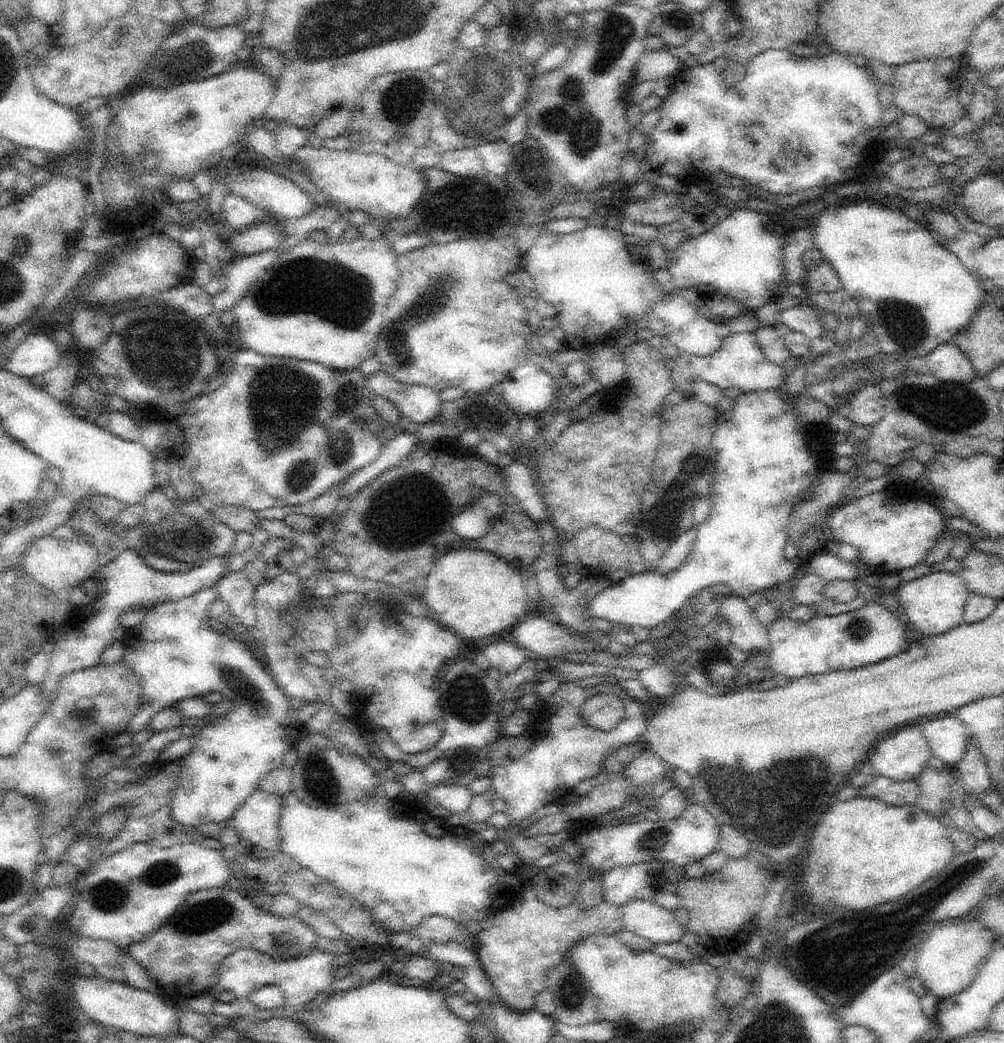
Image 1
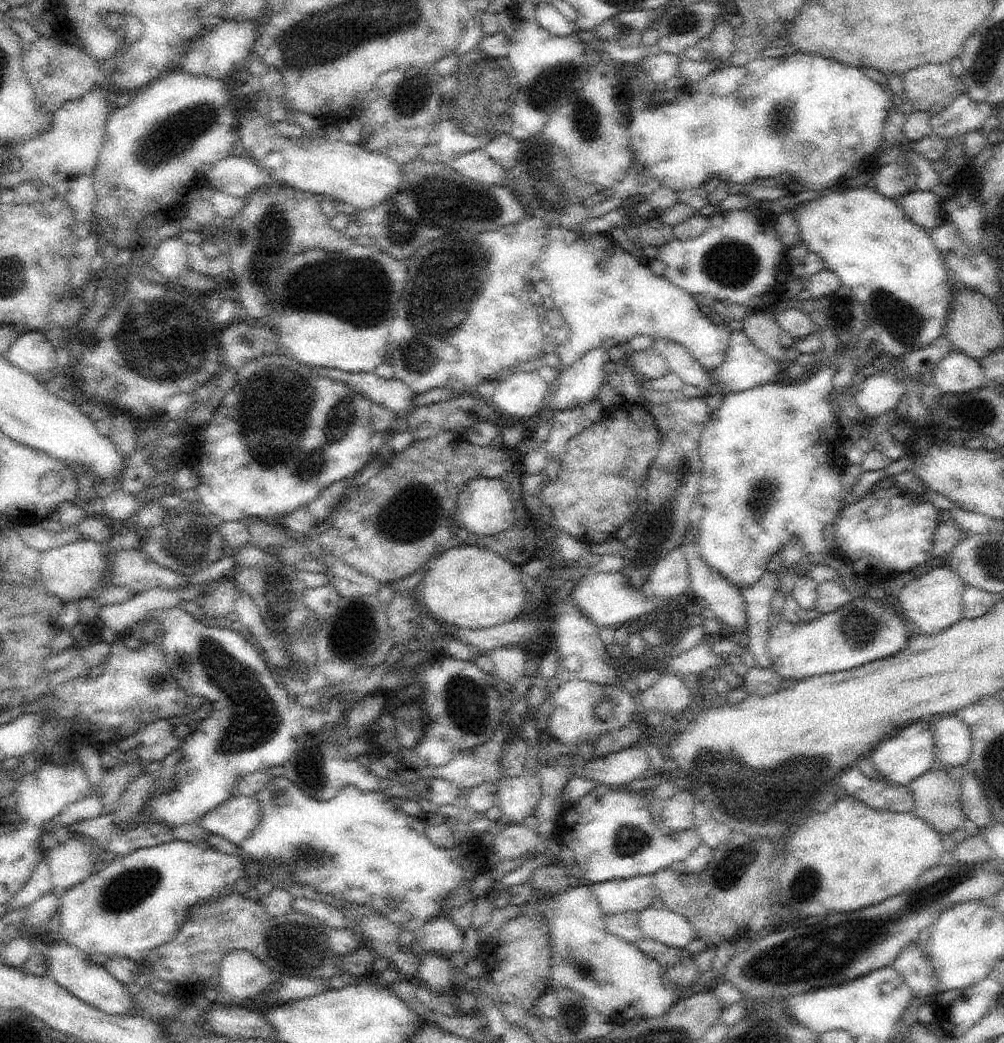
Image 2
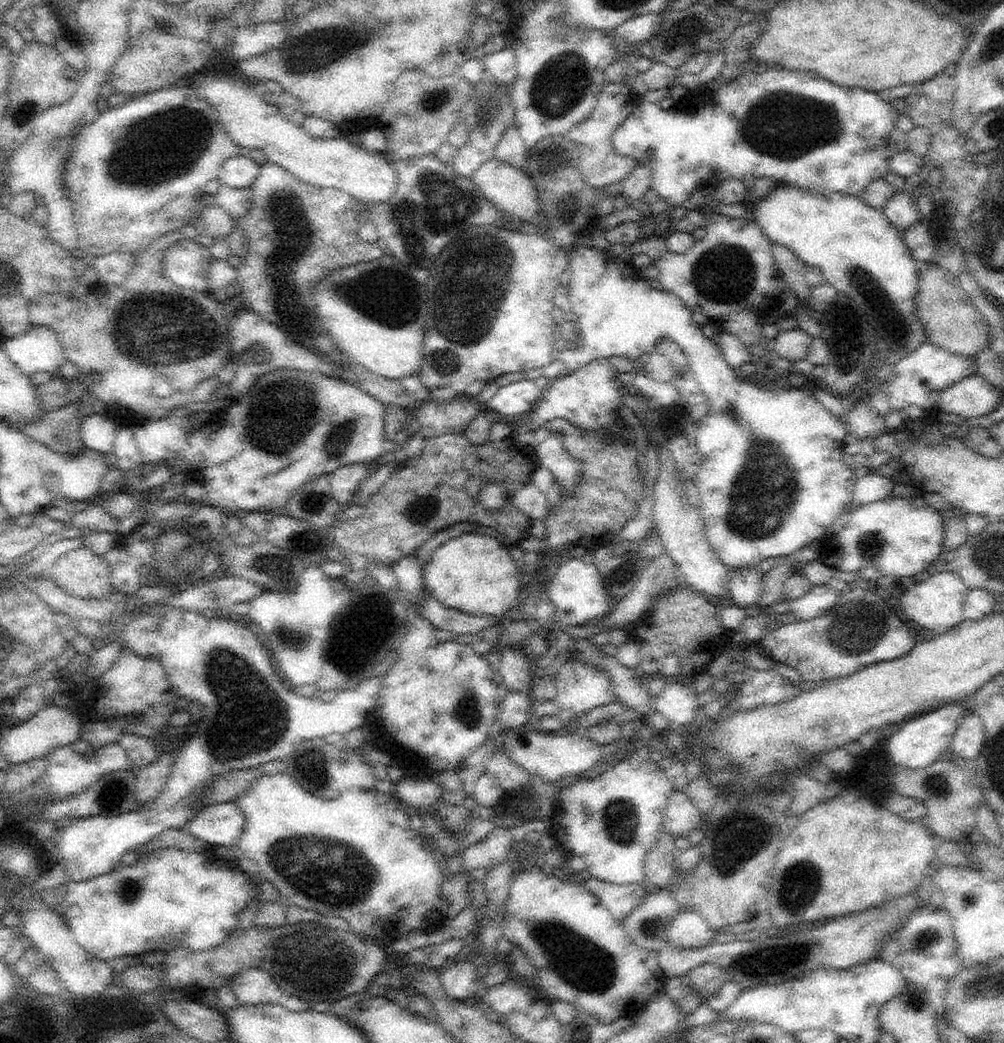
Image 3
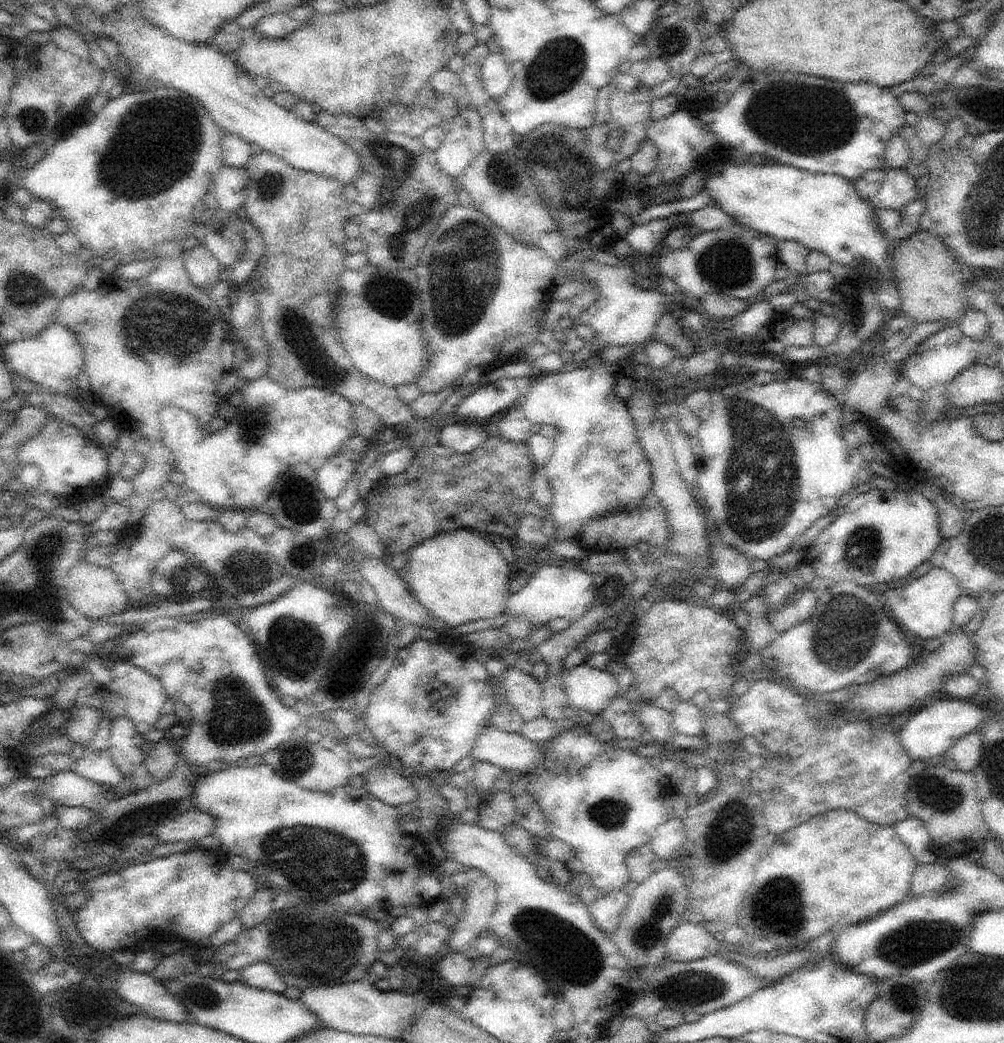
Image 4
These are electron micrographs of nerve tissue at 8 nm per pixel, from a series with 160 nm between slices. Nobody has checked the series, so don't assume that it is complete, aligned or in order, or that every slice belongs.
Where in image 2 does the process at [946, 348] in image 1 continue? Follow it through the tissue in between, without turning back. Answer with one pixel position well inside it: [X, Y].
[957, 373]

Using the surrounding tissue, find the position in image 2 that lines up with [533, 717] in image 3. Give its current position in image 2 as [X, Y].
[532, 724]

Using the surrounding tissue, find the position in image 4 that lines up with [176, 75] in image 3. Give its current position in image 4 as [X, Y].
[180, 68]

